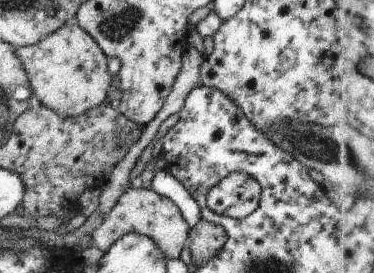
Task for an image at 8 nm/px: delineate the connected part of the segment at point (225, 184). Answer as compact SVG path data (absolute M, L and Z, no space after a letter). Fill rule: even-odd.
M235 172L215 184L206 196L206 206L218 216L245 219L259 206L261 186L245 172Z

